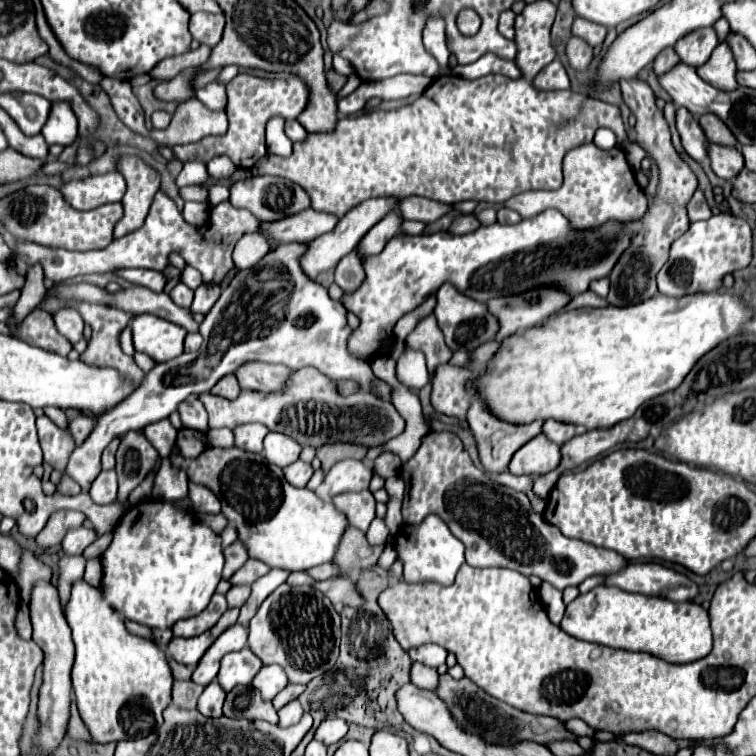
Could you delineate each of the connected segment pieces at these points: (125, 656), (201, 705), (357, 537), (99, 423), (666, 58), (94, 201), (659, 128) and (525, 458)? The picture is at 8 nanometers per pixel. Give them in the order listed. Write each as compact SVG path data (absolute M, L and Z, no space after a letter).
M86 580L72 584L72 594L64 608L64 616L72 628L72 640L76 646L76 660L72 668L76 704L86 728L90 730L92 740L100 744L134 740L158 730L162 726L162 712L170 704L172 694L172 672L164 652L152 640L130 634L124 620L104 604L102 592L90 586Z
M212 680L212 682L204 688L204 692L202 692L200 700L198 700L198 710L200 710L204 716L208 716L208 718L220 718L220 716L222 716L224 696L226 696L226 692L224 692L224 688L218 686L218 680Z
M348 528L342 536L334 562L340 566L342 574L352 574L358 570L366 570L374 562L378 562L384 546L372 546L366 540L366 534L356 528Z
M280 244L276 250L268 252L258 266L240 270L222 290L220 302L216 302L200 324L200 334L204 336L202 348L196 354L182 354L170 362L156 364L136 394L130 394L120 406L114 406L96 420L94 430L74 448L66 466L66 474L76 480L84 492L90 490L90 484L102 470L102 450L116 436L142 430L146 424L168 418L188 396L210 392L220 378L234 374L244 362L284 364L292 370L312 366L336 380L356 380L364 390L372 390L374 384L382 398L390 398L390 388L372 374L370 364L348 352L348 338L352 334L346 320L348 312L340 302L328 296L326 288L302 272L300 256L304 250L306 244Z
M666 48L664 52L660 52L660 56L654 60L654 72L658 76L666 74L668 70L672 70L676 64L680 64L680 58L678 54L672 50L672 48Z
M116 172L88 176L84 180L70 180L60 188L64 200L76 210L92 210L108 202L120 202L126 184Z
M640 78L624 80L624 82L620 82L620 86L622 86L624 102L628 104L628 108L632 108L632 114L638 118L636 128L634 128L636 138L638 138L640 146L656 160L656 164L660 168L658 196L652 202L652 206L648 206L648 212L642 218L640 234L632 240L632 246L620 256L618 264L614 266L614 270L610 274L610 294L606 298L608 304L632 306L632 304L644 302L644 300L652 298L654 294L658 294L656 274L668 260L670 244L678 236L682 236L690 226L688 216L686 216L686 202L694 194L698 182L696 182L696 176L692 174L692 170L688 168L688 164L684 160L680 160L680 156L676 154L676 150L670 142L670 128L668 128L668 122L664 120L662 110L658 110L658 106L656 106L656 96L654 96L652 88Z
M540 434L526 442L510 462L512 474L546 474L560 464L560 446L552 442L548 436Z

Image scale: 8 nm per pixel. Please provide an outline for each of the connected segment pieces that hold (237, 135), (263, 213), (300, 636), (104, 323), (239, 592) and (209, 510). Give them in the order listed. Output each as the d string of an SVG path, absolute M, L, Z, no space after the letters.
M240 72L228 86L228 106L226 114L230 120L228 132L224 136L206 136L196 144L186 146L174 146L174 154L188 162L192 158L200 158L208 162L214 156L228 156L238 168L252 168L260 158L264 158L264 132L266 124L274 116L282 116L284 120L296 120L302 110L306 110L310 102L310 90L306 82L294 74L288 78L258 78L254 74Z
M254 176L250 180L236 182L230 188L230 202L234 206L250 210L262 222L276 222L276 220L294 216L294 214L310 208L310 200L308 200L306 190L302 186L298 186L296 182L292 182L292 180L278 178L278 176Z
M278 586L250 620L248 646L264 664L280 664L292 684L308 684L334 668L340 646L340 614L312 586Z
M46 298L44 302L38 304L38 308L48 310L50 314L54 314L56 310L62 310L62 308L74 308L74 310L82 316L82 320L84 320L86 324L92 326L92 338L90 338L90 342L88 342L86 352L84 352L80 358L82 358L84 362L90 362L90 364L96 364L96 366L112 366L112 368L120 370L122 374L130 376L134 382L140 382L140 380L144 378L144 372L136 366L136 362L134 362L130 356L126 356L126 354L120 350L120 342L118 342L120 330L122 330L124 326L128 326L130 320L134 318L132 312L126 312L126 310L120 310L120 308L116 308L116 306L108 306L108 304L64 302L64 300L60 300L60 298Z
M232 586L226 592L226 600L228 600L228 608L240 608L250 596L250 586Z
M190 482L190 492L188 492L188 498L192 500L194 504L194 510L200 512L200 514L218 514L220 512L220 500L216 498L216 494L212 494L210 488L202 486L202 484L194 484Z

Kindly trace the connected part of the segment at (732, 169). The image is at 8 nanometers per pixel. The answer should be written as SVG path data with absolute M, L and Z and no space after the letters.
M708 144L708 156L710 156L710 166L716 172L716 176L724 180L736 178L736 174L740 174L740 170L744 168L744 158L736 148Z

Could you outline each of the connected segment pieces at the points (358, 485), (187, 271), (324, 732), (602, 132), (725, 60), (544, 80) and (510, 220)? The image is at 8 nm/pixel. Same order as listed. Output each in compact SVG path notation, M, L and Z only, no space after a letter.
M340 460L336 462L330 472L324 478L324 486L328 488L330 496L336 496L340 492L354 492L354 490L366 490L372 478L372 468L368 468L360 460Z
M187 264L181 274L181 282L192 290L195 290L203 283L200 272Z
M328 716L326 720L322 720L322 724L318 726L314 738L324 742L326 746L334 744L334 742L340 742L348 732L348 722L344 722L342 718L338 716Z
M600 128L598 132L596 132L596 136L594 136L594 144L598 146L598 148L602 148L602 150L610 150L610 148L614 148L616 146L616 134L612 132L612 130L608 130L608 128Z
M726 42L718 44L716 50L712 52L710 60L696 70L700 78L704 78L708 84L724 91L734 90L739 87L736 82L736 60Z
M554 60L548 68L544 68L536 80L534 86L540 90L568 90L570 88L570 78L562 66L560 60Z
M501 208L497 211L497 222L499 223L516 224L521 220L521 216L513 210Z

